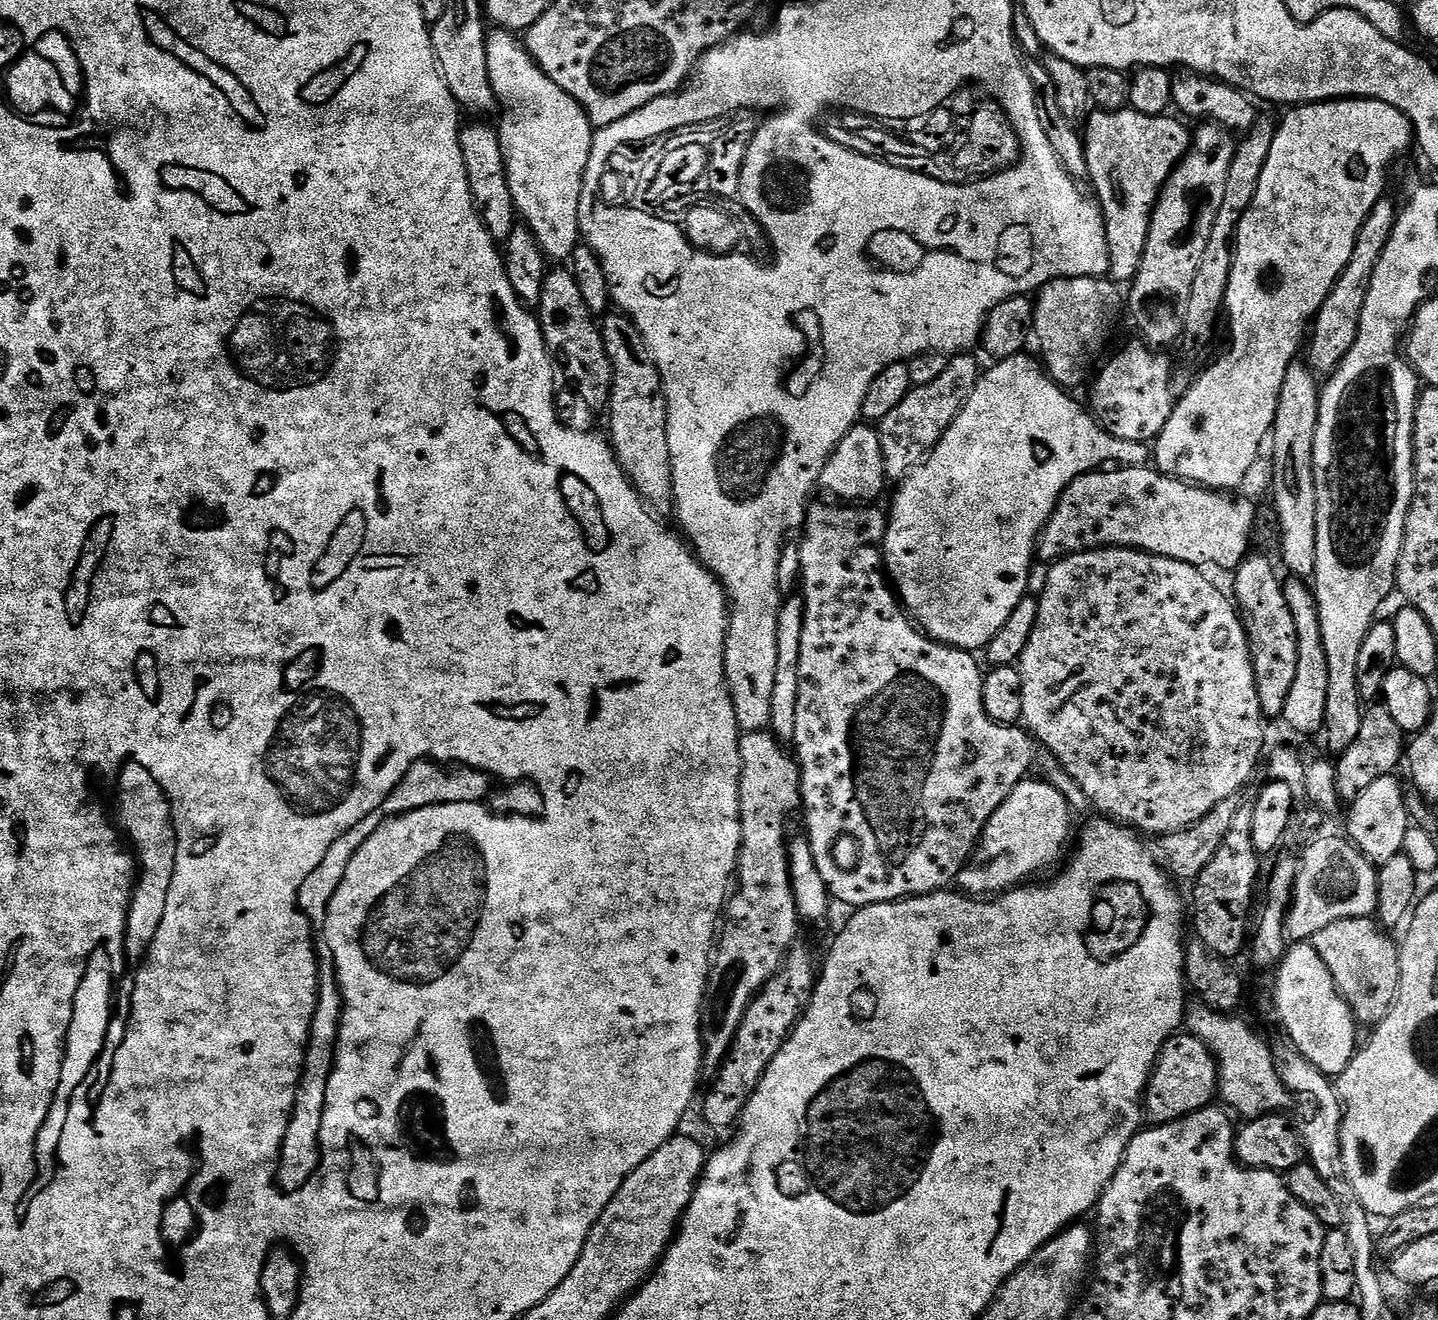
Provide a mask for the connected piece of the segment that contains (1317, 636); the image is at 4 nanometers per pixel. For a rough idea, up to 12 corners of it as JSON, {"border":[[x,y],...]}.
{"border":[[1290,578],[1297,677],[1283,718],[1303,736],[1323,729],[1329,660],[1316,595]]}

